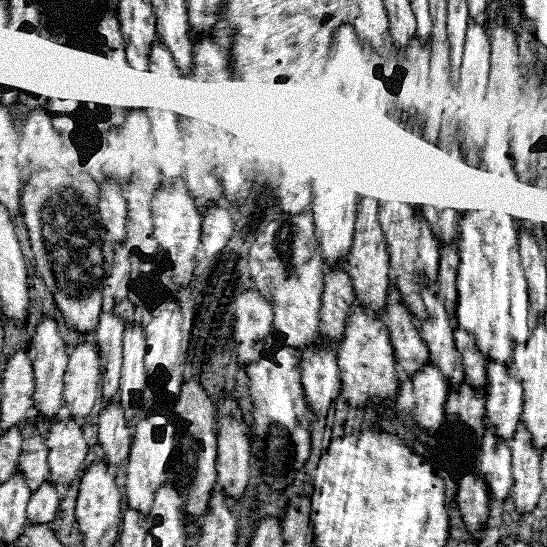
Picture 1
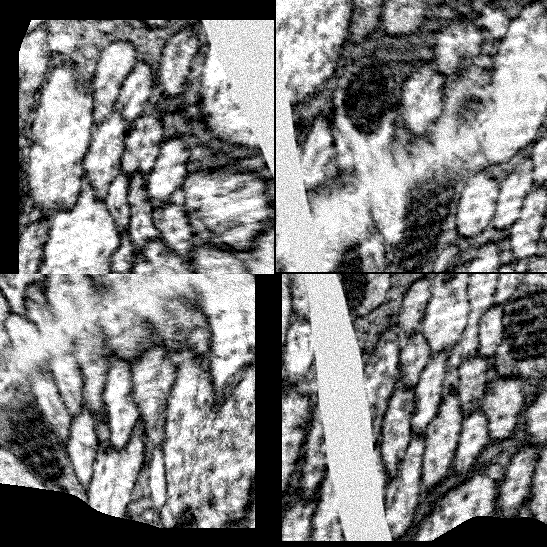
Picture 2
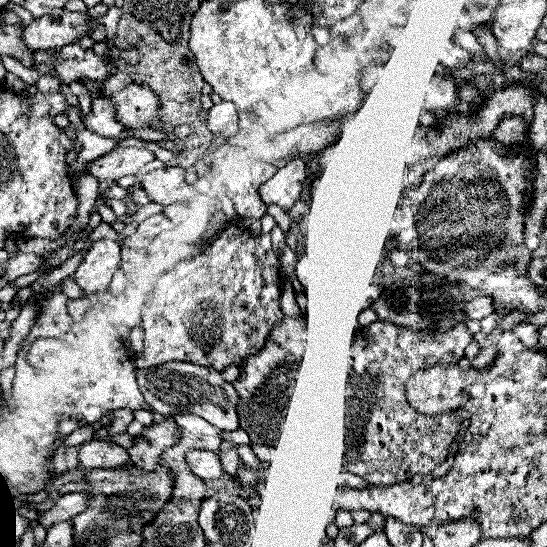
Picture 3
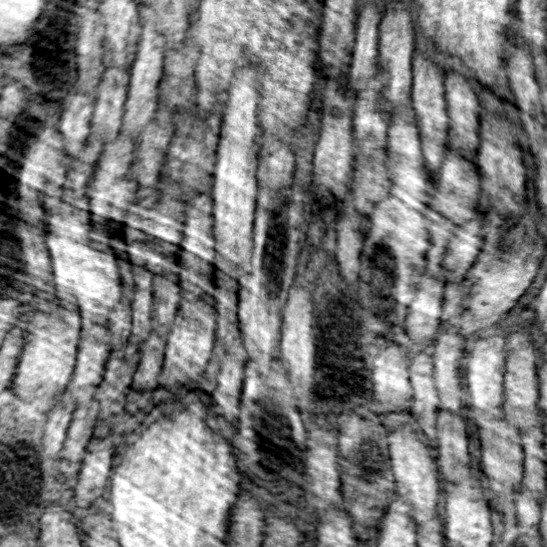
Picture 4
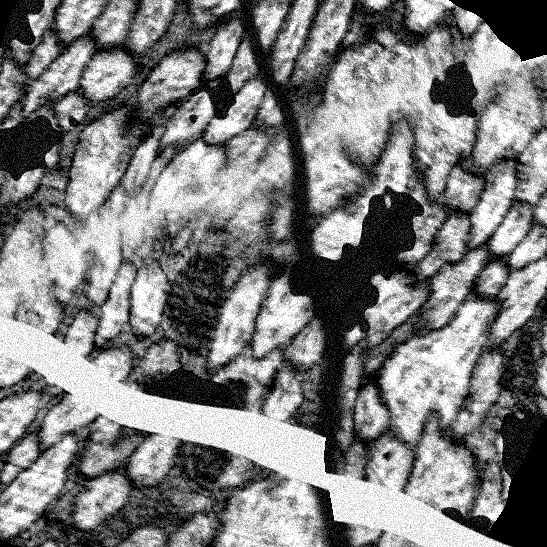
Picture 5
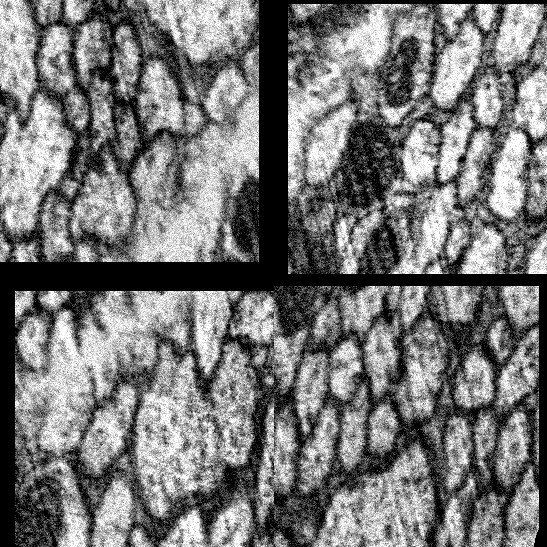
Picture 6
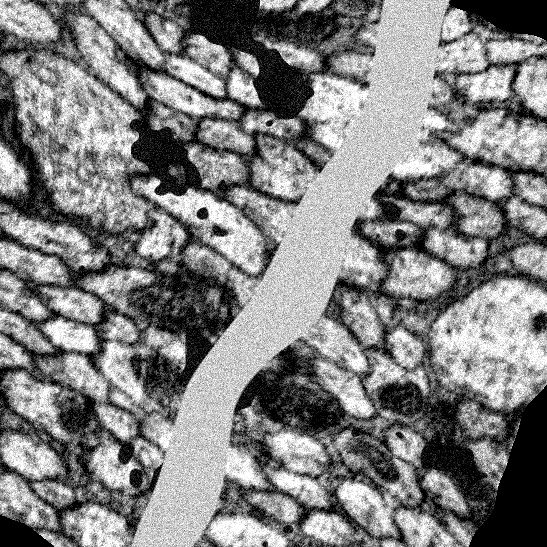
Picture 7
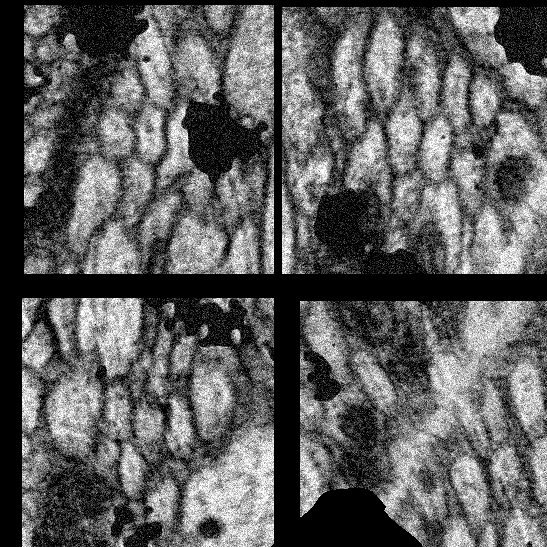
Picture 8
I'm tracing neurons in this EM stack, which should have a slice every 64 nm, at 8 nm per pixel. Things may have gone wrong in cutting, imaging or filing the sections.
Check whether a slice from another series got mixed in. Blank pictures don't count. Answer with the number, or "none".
3

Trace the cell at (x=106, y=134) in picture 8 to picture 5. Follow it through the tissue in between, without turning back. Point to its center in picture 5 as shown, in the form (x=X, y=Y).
(x=533, y=248)

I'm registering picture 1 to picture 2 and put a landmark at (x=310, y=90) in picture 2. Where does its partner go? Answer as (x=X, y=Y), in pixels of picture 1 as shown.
(x=340, y=456)

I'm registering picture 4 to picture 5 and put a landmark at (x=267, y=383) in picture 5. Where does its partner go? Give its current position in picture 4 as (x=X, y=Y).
(x=247, y=399)

